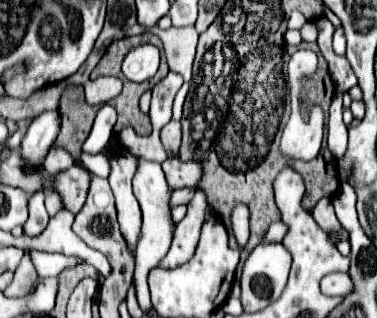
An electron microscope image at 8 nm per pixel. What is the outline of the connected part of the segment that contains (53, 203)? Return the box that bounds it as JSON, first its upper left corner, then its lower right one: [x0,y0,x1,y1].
[46,187,64,217]

